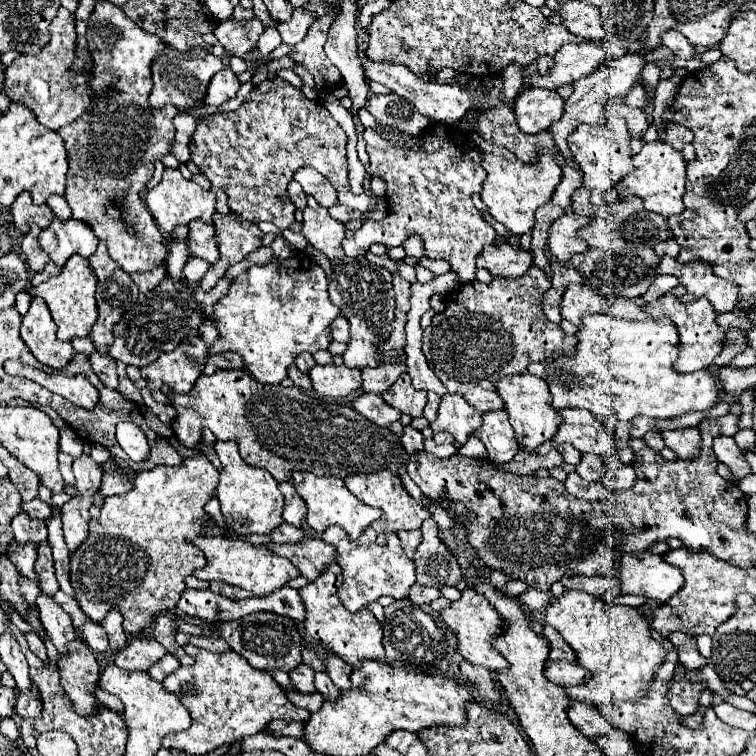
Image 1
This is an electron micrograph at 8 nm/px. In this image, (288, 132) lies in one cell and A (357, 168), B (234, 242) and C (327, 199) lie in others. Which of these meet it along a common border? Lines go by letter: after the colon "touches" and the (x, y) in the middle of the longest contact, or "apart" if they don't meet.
A: touches (348, 166)
B: touches (242, 217)
C: touches (320, 174)

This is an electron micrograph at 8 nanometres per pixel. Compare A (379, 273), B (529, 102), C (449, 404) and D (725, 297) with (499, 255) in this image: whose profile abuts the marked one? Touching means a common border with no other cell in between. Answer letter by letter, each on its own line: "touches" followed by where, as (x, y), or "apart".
A: apart
B: apart
C: apart
D: apart

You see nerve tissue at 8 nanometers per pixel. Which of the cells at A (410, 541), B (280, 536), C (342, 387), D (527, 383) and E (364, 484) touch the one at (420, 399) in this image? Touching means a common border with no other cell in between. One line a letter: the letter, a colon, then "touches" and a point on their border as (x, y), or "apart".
A: apart
B: apart
C: apart
D: apart
E: apart

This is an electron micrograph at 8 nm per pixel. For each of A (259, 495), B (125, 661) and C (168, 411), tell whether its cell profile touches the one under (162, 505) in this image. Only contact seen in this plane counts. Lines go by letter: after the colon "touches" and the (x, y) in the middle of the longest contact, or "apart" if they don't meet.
A: touches (218, 483)
B: touches (136, 634)
C: apart

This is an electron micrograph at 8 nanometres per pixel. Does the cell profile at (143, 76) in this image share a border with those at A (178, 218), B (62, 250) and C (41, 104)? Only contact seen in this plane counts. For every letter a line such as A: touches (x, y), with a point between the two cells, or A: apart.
A: touches (152, 216)
B: touches (89, 227)
C: touches (73, 122)

